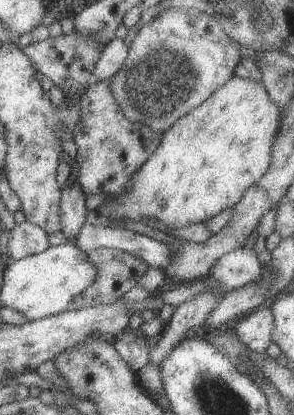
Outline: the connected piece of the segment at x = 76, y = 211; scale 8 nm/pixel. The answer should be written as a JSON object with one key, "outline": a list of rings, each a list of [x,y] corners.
{"outline":[[[74,163],[71,166],[72,171],[66,186],[62,188],[62,198],[60,201],[62,232],[67,241],[74,241],[74,237],[86,222],[86,215],[88,214],[86,193],[82,190],[79,182],[76,181],[77,169],[75,169]]]}

